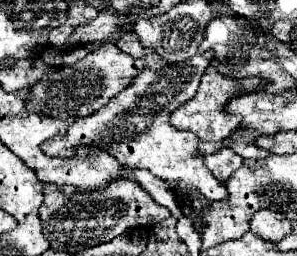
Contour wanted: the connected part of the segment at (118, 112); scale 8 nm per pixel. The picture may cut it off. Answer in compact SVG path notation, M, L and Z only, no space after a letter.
M205 51L195 55L183 63L167 65L163 71L143 71L139 79L127 91L121 91L111 99L105 107L95 111L89 117L79 117L65 129L65 133L47 139L41 145L41 151L51 157L69 159L75 155L81 145L99 145L111 157L115 157L123 169L147 169L155 177L163 179L173 187L175 193L183 195L183 191L199 191L207 195L211 201L227 199L227 189L221 185L211 171L207 171L203 157L197 157L197 135L191 131L175 129L169 123L169 115L193 99L197 93L203 71L213 59L213 51Z

